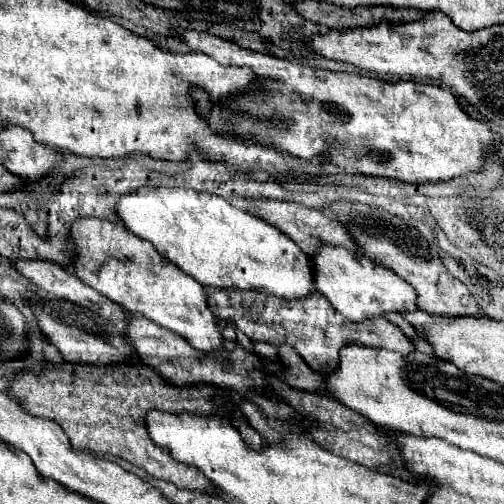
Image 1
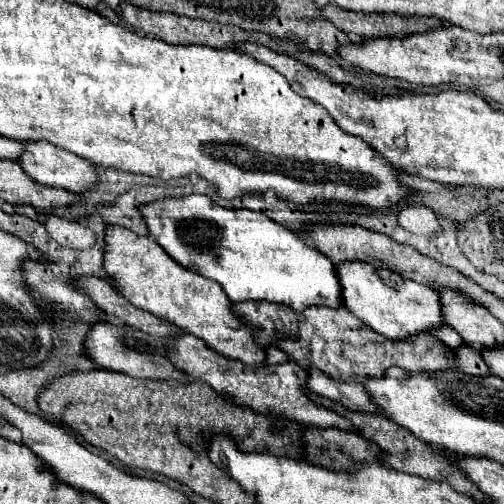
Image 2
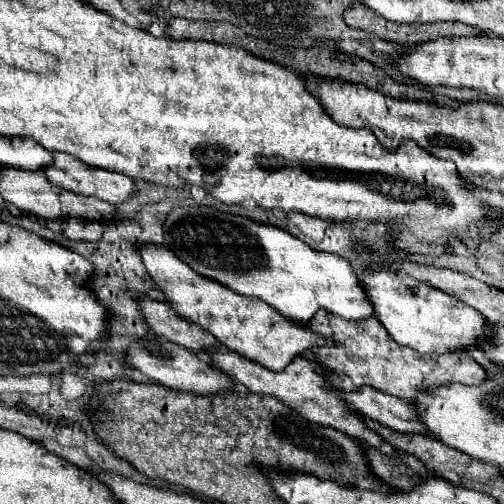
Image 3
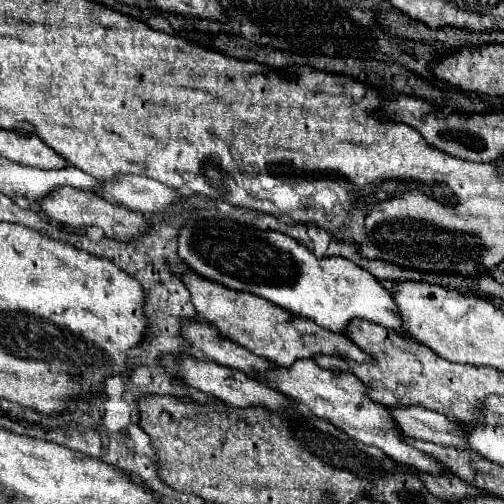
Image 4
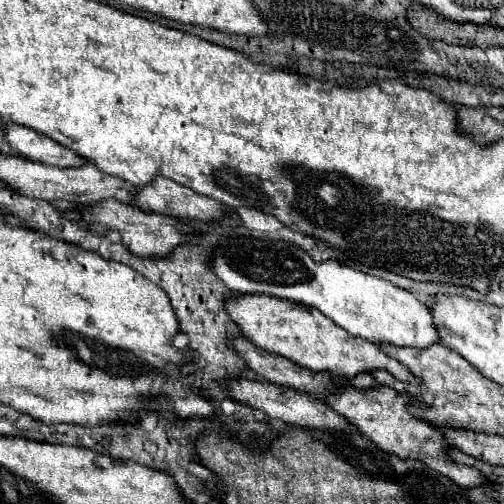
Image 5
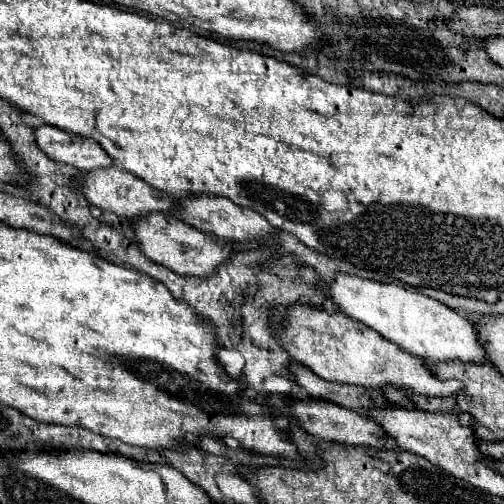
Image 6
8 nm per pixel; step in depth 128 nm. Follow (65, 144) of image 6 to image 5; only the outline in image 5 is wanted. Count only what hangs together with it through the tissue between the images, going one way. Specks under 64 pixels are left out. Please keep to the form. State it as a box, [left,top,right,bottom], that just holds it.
[4,124,86,168]

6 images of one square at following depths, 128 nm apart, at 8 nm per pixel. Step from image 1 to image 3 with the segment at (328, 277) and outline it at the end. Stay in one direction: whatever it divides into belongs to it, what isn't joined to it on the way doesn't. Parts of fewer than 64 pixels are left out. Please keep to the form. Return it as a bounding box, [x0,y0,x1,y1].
[360,268,488,354]

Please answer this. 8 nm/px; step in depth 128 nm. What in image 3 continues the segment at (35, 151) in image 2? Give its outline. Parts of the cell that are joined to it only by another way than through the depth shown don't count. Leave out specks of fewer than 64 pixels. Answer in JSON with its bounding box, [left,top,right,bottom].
[44,152,134,204]

